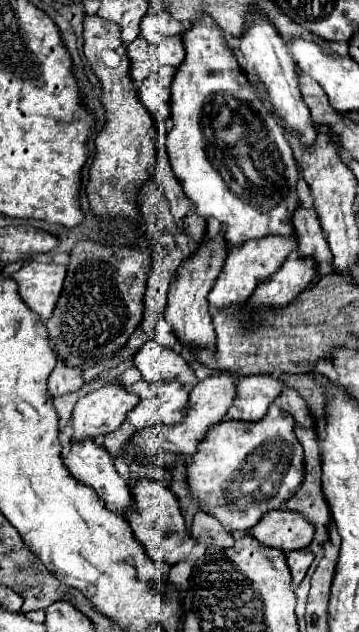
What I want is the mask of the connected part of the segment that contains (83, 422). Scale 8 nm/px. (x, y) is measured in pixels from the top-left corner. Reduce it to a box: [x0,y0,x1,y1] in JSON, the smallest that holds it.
[72,385,138,441]

